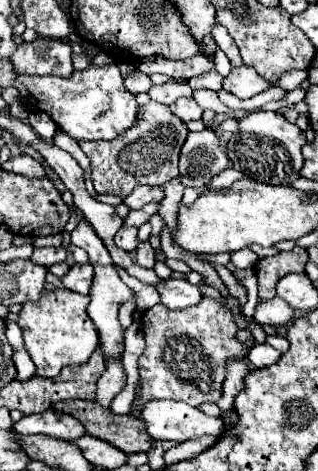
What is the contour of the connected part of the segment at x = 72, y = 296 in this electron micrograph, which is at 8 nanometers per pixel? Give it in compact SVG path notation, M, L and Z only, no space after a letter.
M44 289L42 297L38 301L22 305L22 311L18 313L18 325L22 329L24 347L30 355L30 359L34 361L38 375L56 377L62 367L82 365L82 363L86 363L86 359L90 359L90 355L94 353L94 347L98 347L98 331L88 317L88 311L86 311L88 303L90 303L88 295L80 295L80 293L70 291L70 289L54 289L54 291Z

